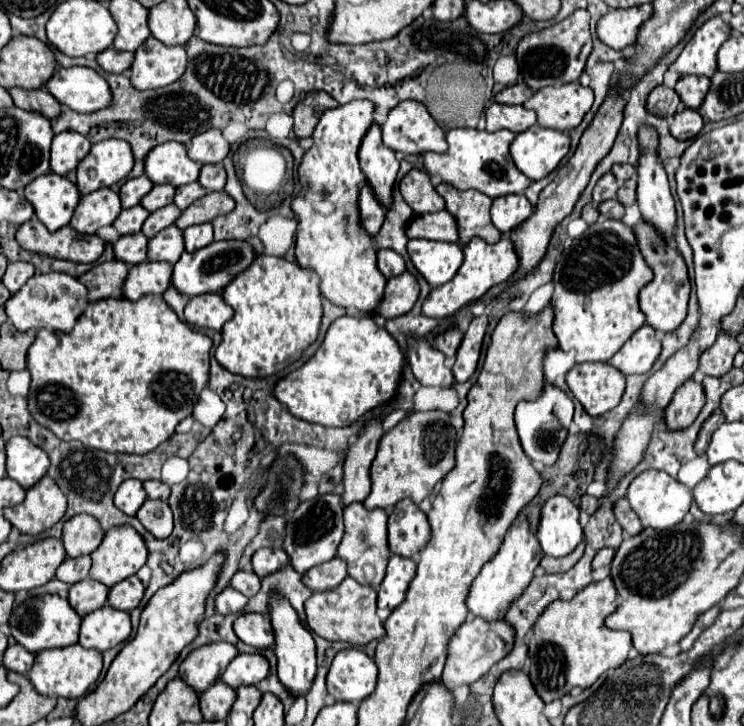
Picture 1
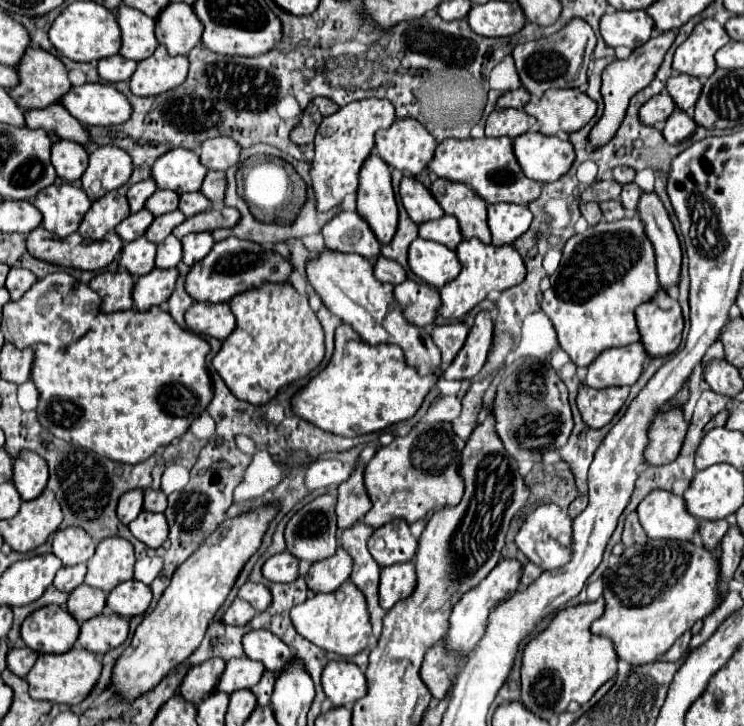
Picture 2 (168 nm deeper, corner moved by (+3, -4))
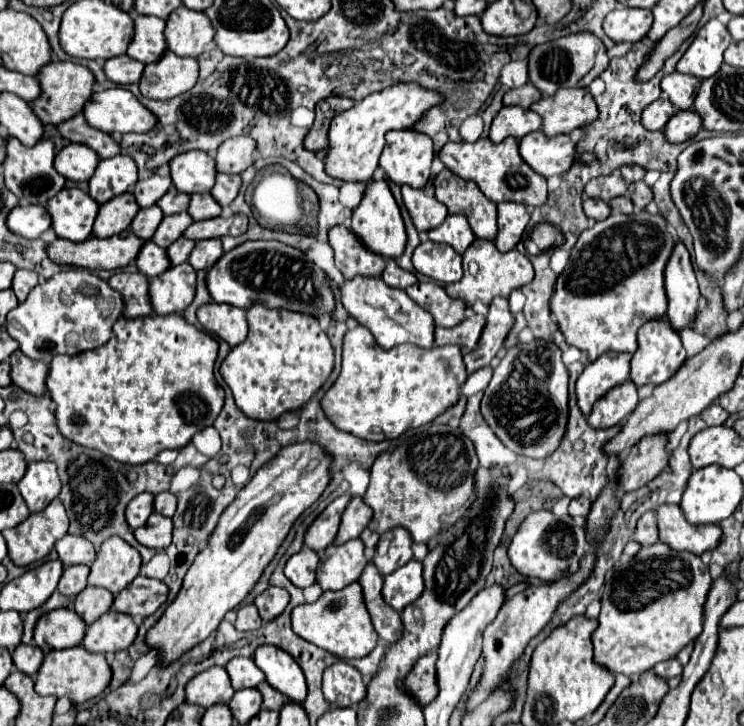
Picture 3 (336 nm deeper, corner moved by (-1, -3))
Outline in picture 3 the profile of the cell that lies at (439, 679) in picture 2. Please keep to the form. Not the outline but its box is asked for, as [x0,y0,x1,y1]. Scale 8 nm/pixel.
[402,651,436,705]

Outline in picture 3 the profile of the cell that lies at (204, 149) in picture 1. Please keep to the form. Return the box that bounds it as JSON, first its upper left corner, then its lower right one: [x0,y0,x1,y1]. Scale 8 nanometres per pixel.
[216,137,256,173]

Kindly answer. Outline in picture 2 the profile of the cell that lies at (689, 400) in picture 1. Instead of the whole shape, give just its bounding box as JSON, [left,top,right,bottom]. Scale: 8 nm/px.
[644,408,688,466]

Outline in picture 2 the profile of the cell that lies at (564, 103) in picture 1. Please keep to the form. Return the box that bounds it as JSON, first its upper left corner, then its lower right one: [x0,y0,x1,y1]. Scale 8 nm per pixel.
[524,90,596,136]

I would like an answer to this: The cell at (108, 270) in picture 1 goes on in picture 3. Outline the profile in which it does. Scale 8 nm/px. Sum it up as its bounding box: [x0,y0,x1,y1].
[110,273,152,317]

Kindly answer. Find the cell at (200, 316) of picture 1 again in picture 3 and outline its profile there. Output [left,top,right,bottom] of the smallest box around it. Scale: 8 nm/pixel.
[196,301,248,347]

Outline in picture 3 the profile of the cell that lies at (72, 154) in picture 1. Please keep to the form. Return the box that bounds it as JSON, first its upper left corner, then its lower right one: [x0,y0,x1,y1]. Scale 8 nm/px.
[54,143,100,183]

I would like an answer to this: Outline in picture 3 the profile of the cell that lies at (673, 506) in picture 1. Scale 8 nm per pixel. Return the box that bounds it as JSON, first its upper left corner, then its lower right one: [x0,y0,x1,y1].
[656,503,720,555]

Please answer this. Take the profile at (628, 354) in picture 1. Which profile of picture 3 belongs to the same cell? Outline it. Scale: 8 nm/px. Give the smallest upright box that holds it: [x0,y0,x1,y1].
[576,353,632,415]

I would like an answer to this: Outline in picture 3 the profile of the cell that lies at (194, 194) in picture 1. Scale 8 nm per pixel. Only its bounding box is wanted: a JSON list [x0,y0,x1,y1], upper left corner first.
[188,193,222,221]

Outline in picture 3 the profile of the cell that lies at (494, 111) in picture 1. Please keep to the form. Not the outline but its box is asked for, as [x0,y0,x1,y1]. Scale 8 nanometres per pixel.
[490,107,542,143]

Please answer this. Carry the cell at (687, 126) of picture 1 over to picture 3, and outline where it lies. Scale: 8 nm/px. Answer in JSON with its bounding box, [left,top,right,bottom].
[664,109,702,143]

